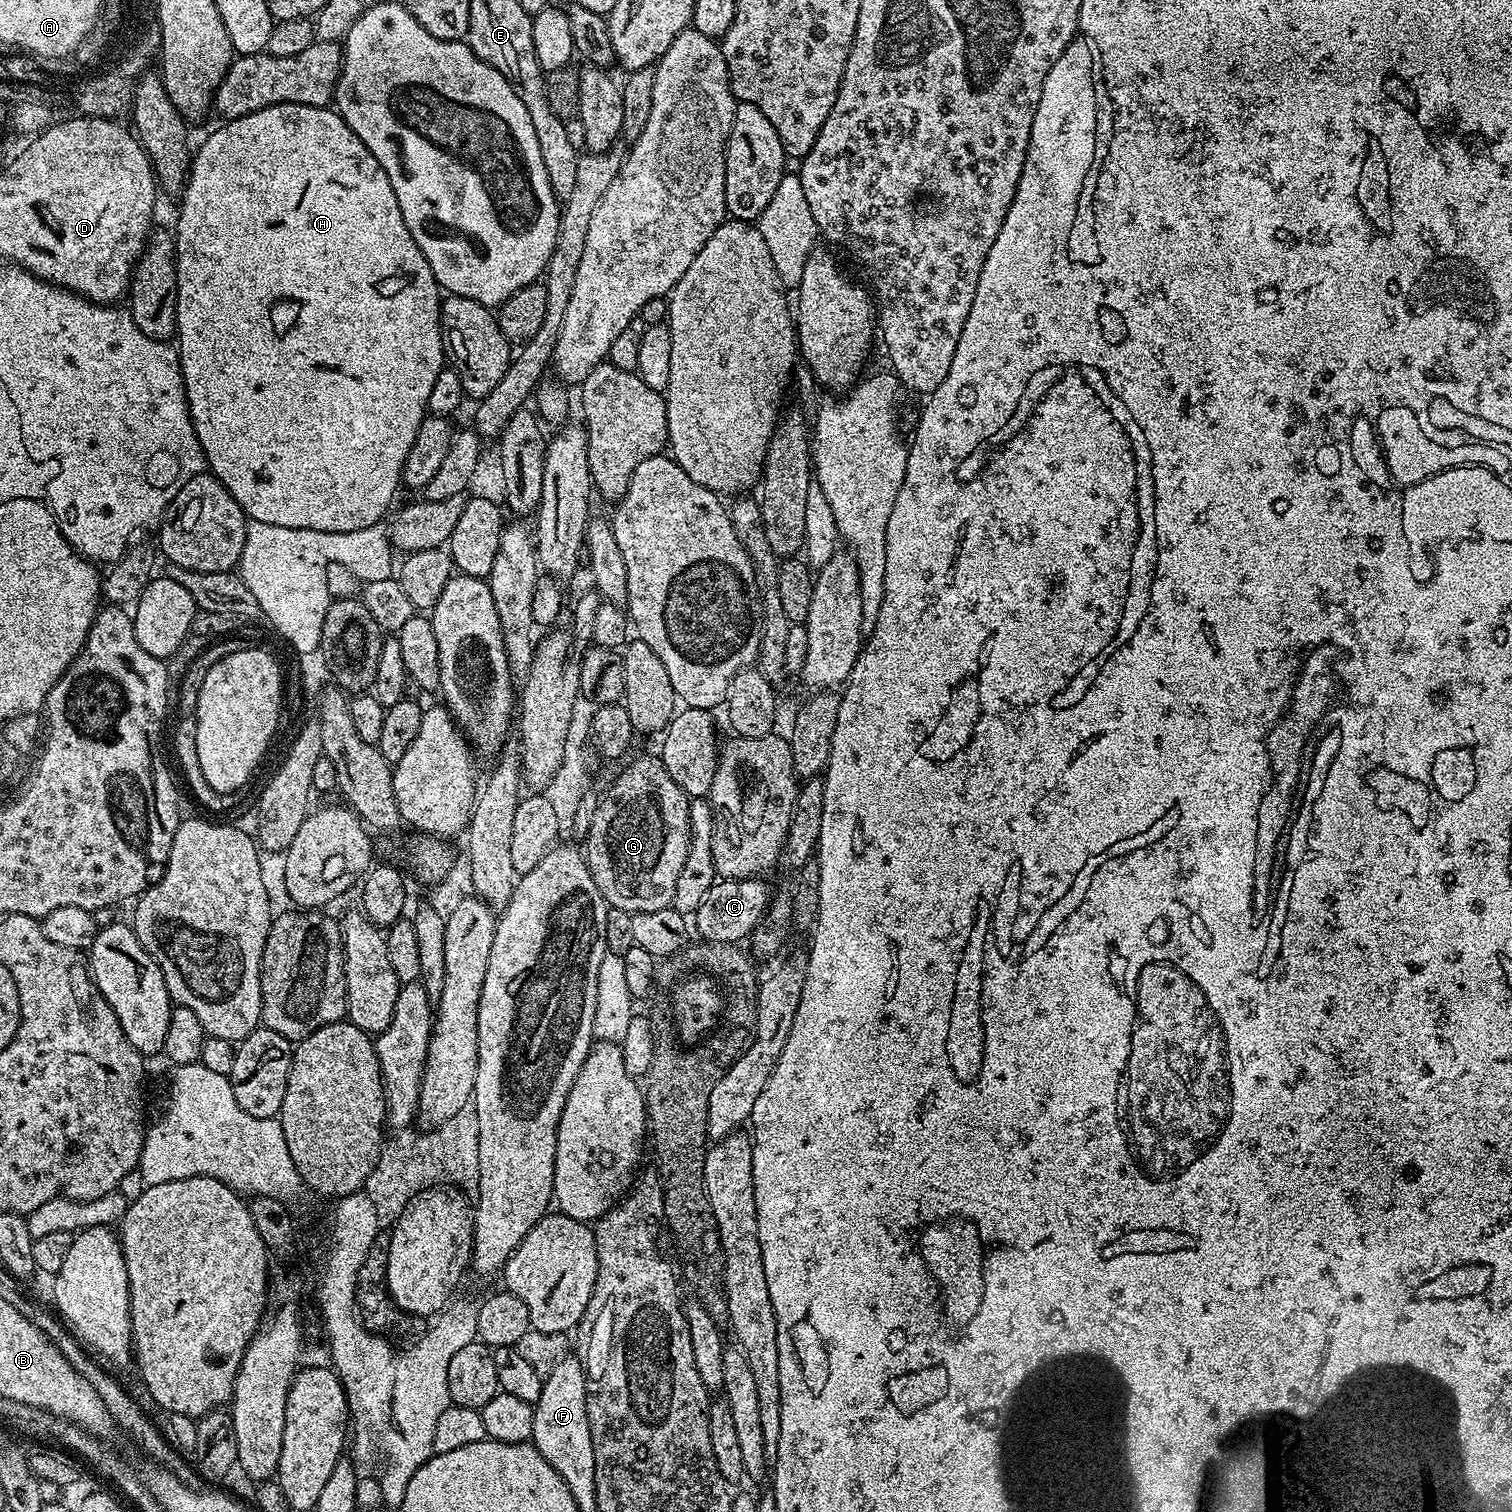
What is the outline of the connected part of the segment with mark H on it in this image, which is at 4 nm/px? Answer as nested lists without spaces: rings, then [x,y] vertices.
[[[279,104],[279,105],[278,105],[278,106],[266,106],[266,110],[258,110],[258,111],[257,111],[257,112],[255,112],[255,113],[254,113],[254,114],[246,114],[246,115],[245,115],[245,116],[243,116],[243,117],[242,117],[242,118],[238,118],[238,119],[237,119],[237,120],[229,120],[229,121],[227,121],[227,122],[224,122],[224,123],[221,123],[221,125],[222,125],[222,126],[221,126],[221,128],[216,128],[216,129],[214,129],[214,130],[213,130],[213,132],[212,132],[212,133],[210,133],[210,134],[209,134],[209,136],[208,136],[208,137],[206,137],[206,138],[205,138],[205,140],[204,140],[204,141],[202,141],[202,142],[201,142],[201,144],[200,144],[200,149],[198,149],[198,148],[196,148],[196,149],[195,149],[195,152],[194,152],[194,155],[193,155],[193,156],[192,156],[192,157],[191,157],[191,168],[190,168],[190,170],[189,170],[189,172],[188,172],[188,183],[187,183],[187,184],[186,184],[186,185],[185,185],[185,187],[184,187],[184,190],[183,190],[183,193],[182,193],[182,195],[181,195],[181,196],[180,196],[180,197],[179,197],[179,200],[178,200],[178,201],[180,201],[180,217],[178,217],[178,218],[177,218],[177,220],[176,220],[176,228],[175,228],[175,227],[174,227],[174,239],[175,239],[175,241],[176,241],[176,269],[177,269],[177,270],[178,270],[178,306],[177,306],[177,307],[176,307],[176,335],[175,335],[175,339],[176,339],[176,340],[177,340],[177,341],[179,341],[179,340],[180,340],[180,344],[179,344],[179,343],[178,343],[178,351],[179,351],[179,354],[180,354],[180,373],[181,373],[181,374],[182,374],[182,378],[183,378],[183,379],[184,379],[184,389],[185,389],[185,390],[186,390],[186,398],[187,398],[187,399],[188,399],[188,409],[189,409],[189,410],[190,410],[190,418],[191,418],[191,419],[192,419],[192,425],[193,425],[193,426],[194,426],[194,430],[195,430],[195,431],[196,431],[196,433],[197,433],[197,434],[198,434],[198,442],[199,442],[199,443],[200,443],[200,445],[201,445],[201,446],[202,446],[202,450],[203,450],[203,451],[204,451],[204,462],[205,462],[205,465],[206,465],[206,468],[207,468],[207,471],[208,471],[208,472],[209,472],[209,473],[212,473],[212,475],[214,475],[214,476],[216,476],[216,478],[217,478],[217,480],[218,480],[218,482],[220,482],[220,483],[221,483],[221,484],[222,484],[222,486],[224,486],[224,487],[225,487],[225,488],[226,488],[226,490],[228,490],[228,491],[229,491],[229,492],[230,492],[230,494],[232,494],[232,495],[233,495],[233,498],[234,498],[234,500],[235,500],[235,501],[236,501],[236,502],[238,502],[238,504],[239,504],[239,506],[241,506],[241,508],[242,508],[242,510],[243,510],[243,511],[244,511],[244,512],[245,512],[245,514],[246,514],[246,516],[247,516],[247,518],[248,518],[248,520],[257,520],[257,521],[258,521],[258,522],[268,522],[268,523],[269,523],[269,524],[270,524],[270,526],[284,526],[284,527],[292,527],[292,528],[301,528],[301,529],[302,529],[302,530],[314,530],[314,531],[354,531],[354,530],[362,530],[362,528],[363,528],[363,527],[370,527],[370,526],[374,526],[374,524],[375,524],[375,523],[378,523],[378,522],[380,522],[380,521],[383,521],[383,520],[384,520],[384,519],[385,519],[385,517],[387,517],[387,516],[388,516],[388,515],[386,515],[386,514],[387,514],[387,512],[388,512],[388,507],[390,507],[390,506],[391,506],[391,504],[392,504],[392,499],[394,499],[394,498],[395,498],[395,496],[396,496],[396,491],[398,491],[398,490],[399,490],[399,488],[402,488],[402,477],[403,477],[403,475],[404,475],[404,463],[405,463],[405,462],[406,462],[406,454],[410,454],[410,446],[414,446],[414,434],[418,434],[418,426],[419,426],[419,425],[420,425],[420,423],[422,423],[422,421],[423,421],[423,420],[424,420],[424,418],[425,418],[425,415],[426,415],[426,412],[425,412],[425,409],[427,409],[427,407],[428,407],[428,399],[429,399],[429,398],[430,398],[430,390],[431,390],[431,389],[432,389],[432,387],[433,387],[433,386],[434,386],[434,381],[435,381],[435,380],[437,380],[437,379],[438,379],[438,374],[439,374],[439,373],[440,373],[440,371],[442,371],[442,369],[443,369],[443,368],[445,368],[445,367],[446,367],[446,349],[445,349],[445,346],[444,346],[444,335],[442,335],[442,334],[441,334],[441,333],[440,333],[440,301],[441,301],[441,294],[442,294],[442,289],[441,289],[441,286],[440,286],[440,284],[439,284],[439,282],[438,282],[438,281],[436,281],[436,279],[435,279],[435,278],[434,278],[434,270],[430,270],[430,262],[426,262],[426,254],[422,254],[422,250],[421,250],[421,249],[420,249],[420,247],[419,247],[419,246],[418,246],[418,242],[414,242],[414,238],[413,238],[413,237],[412,237],[412,235],[411,235],[411,234],[410,234],[410,230],[406,230],[406,222],[402,222],[402,210],[398,210],[398,198],[394,198],[394,186],[390,186],[390,178],[386,178],[386,170],[382,170],[382,166],[378,166],[378,158],[374,158],[374,154],[370,154],[370,150],[366,150],[366,146],[365,146],[365,145],[364,145],[364,143],[363,143],[363,142],[362,142],[362,138],[358,138],[358,134],[354,134],[354,130],[350,130],[350,126],[346,126],[346,122],[345,122],[345,121],[344,121],[344,119],[343,119],[343,118],[341,118],[341,116],[340,116],[340,113],[339,113],[339,112],[337,112],[337,111],[335,111],[335,110],[333,110],[333,109],[332,109],[332,108],[331,108],[331,107],[327,107],[327,108],[319,108],[319,107],[318,107],[318,106],[302,106],[302,105],[301,105],[301,104]]]

